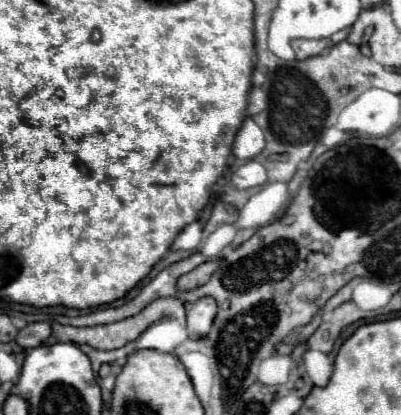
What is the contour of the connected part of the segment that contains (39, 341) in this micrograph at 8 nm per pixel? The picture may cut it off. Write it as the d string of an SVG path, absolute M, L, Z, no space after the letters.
M39 321L39 323L29 323L27 327L23 327L17 335L17 343L23 349L33 349L33 347L41 347L47 337L51 335L51 325L47 321Z

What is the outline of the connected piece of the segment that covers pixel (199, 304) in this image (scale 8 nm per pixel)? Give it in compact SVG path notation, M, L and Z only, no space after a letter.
M203 297L195 301L187 311L187 329L191 339L201 339L209 333L213 319L217 315L217 303L213 297Z

